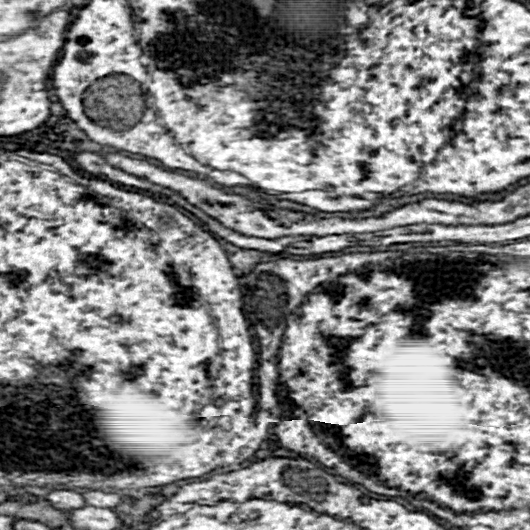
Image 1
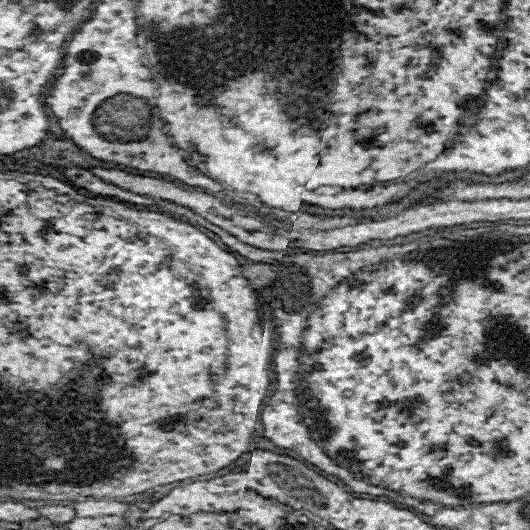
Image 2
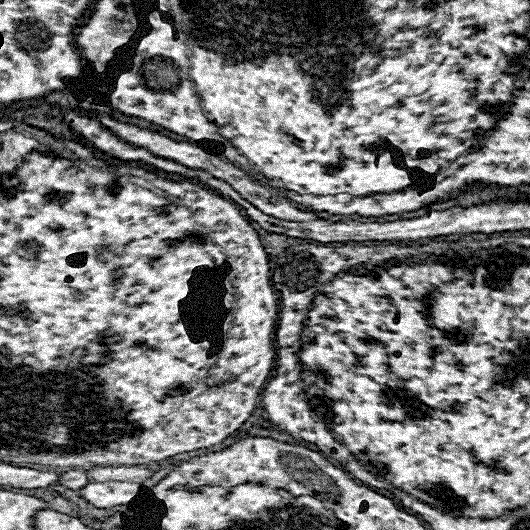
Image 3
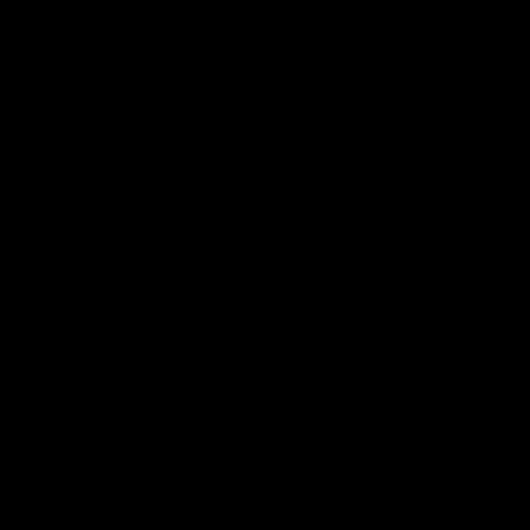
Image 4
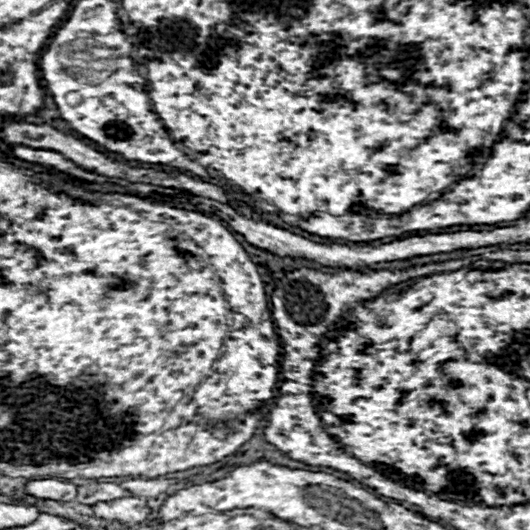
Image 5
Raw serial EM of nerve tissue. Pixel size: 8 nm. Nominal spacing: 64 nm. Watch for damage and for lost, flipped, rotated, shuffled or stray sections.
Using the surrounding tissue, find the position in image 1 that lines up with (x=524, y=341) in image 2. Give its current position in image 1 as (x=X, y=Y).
(x=512, y=350)

